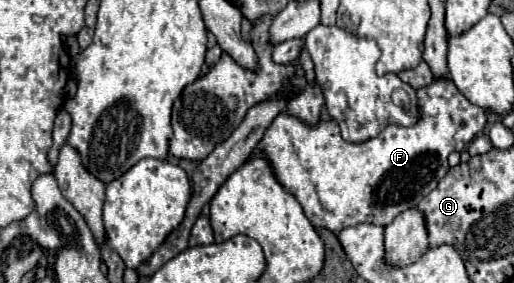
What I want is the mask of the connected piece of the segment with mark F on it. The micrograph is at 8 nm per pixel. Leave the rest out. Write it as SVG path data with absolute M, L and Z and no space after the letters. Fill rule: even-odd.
M436 79L434 83L418 89L418 105L420 105L420 121L414 127L388 125L386 129L380 131L378 137L368 139L364 143L344 141L336 121L320 121L316 127L308 127L296 117L280 113L266 129L264 137L252 151L250 159L258 153L264 155L278 183L298 199L298 203L304 207L308 221L314 227L320 227L320 217L318 217L320 209L326 209L336 217L338 227L326 227L332 233L340 233L342 229L358 223L374 223L386 227L396 215L404 213L406 209L414 209L438 185L438 181L450 169L448 155L452 151L462 151L474 139L474 135L482 131L486 125L486 111L478 105L472 105L456 89L452 81Z

